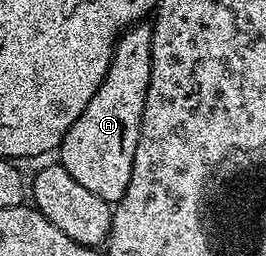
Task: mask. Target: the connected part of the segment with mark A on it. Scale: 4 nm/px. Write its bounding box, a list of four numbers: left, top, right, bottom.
[56,22,152,206]

